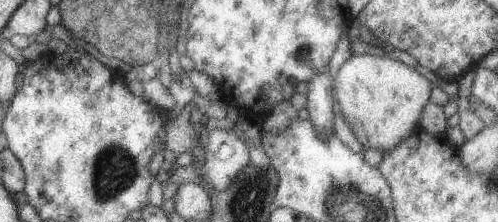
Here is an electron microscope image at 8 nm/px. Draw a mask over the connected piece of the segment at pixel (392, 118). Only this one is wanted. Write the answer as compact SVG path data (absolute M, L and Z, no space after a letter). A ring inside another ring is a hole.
M354 55L342 64L333 82L334 98L340 104L344 124L352 130L365 151L392 152L408 136L416 134L422 110L431 101L435 84L413 66L387 56Z

